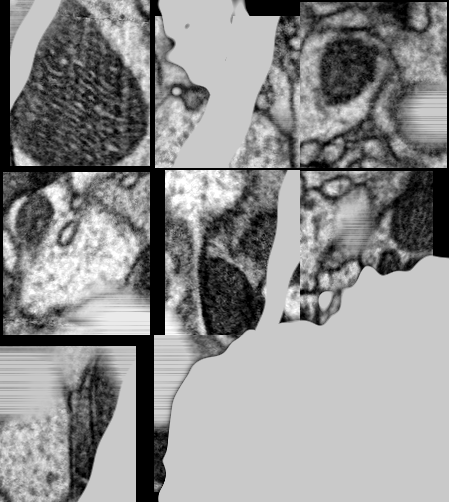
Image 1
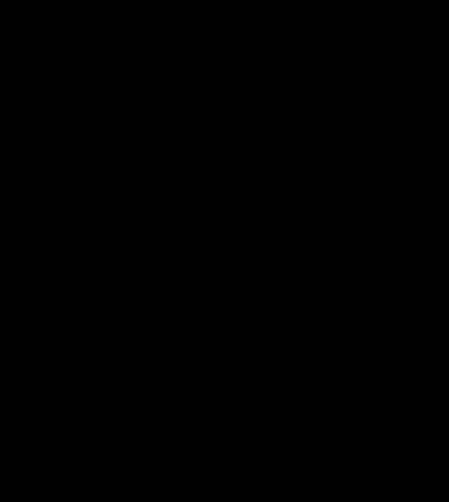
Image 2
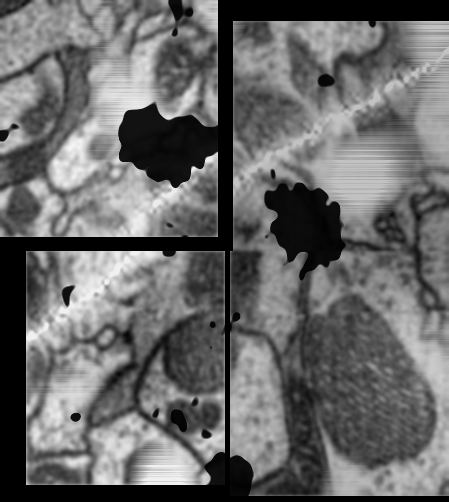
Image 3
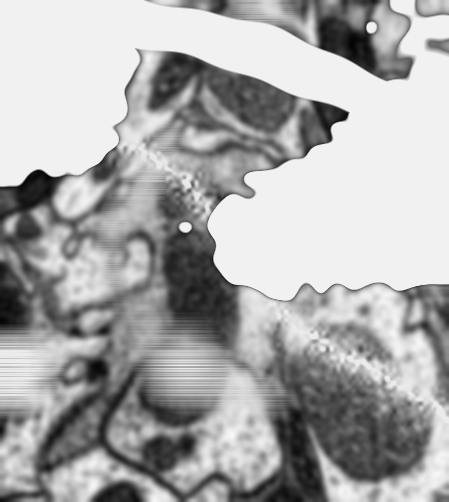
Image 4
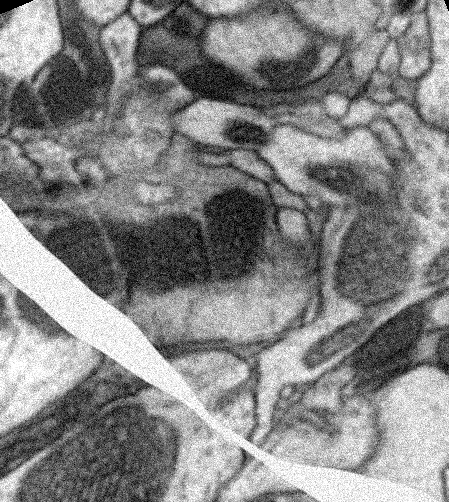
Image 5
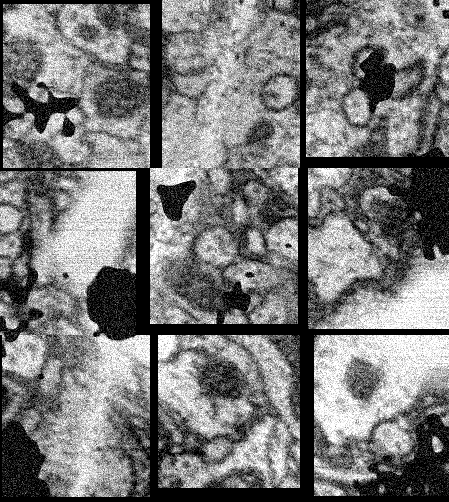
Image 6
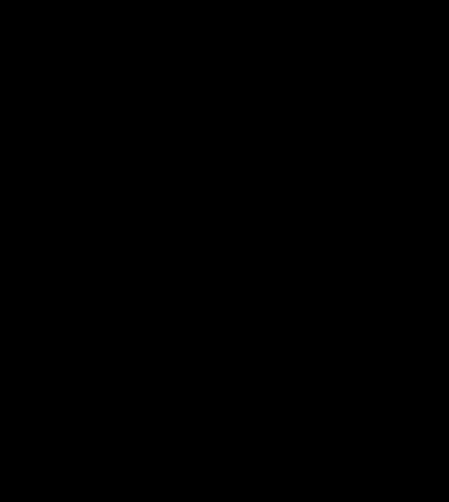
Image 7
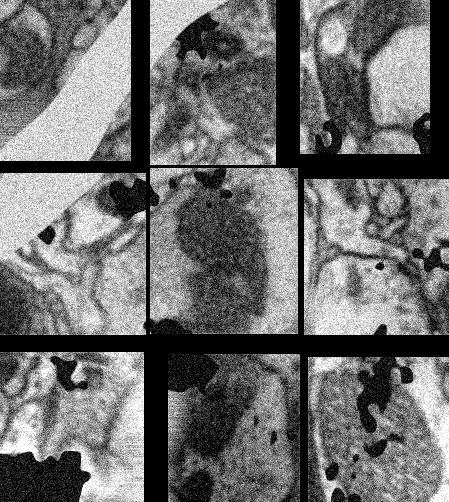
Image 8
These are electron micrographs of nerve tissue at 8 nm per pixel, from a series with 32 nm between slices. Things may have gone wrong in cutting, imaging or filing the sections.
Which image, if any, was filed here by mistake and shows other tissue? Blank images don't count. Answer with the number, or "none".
6

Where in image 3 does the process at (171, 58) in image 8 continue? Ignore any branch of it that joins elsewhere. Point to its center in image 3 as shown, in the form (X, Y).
(161, 22)

